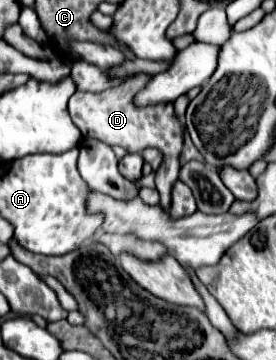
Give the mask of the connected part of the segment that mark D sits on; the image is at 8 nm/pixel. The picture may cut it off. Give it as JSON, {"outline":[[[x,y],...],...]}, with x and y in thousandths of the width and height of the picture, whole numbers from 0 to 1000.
{"outline":[[[482,203],[453,219],[453,231],[431,231],[424,242],[395,242],[366,258],[301,258],[279,253],[250,275],[250,319],[264,342],[286,353],[286,364],[315,381],[359,386],[402,408],[431,403],[467,425],[511,431],[525,408],[562,408],[591,425],[591,453],[569,469],[562,519],[583,542],[583,575],[605,581],[605,564],[620,553],[620,514],[641,503],[649,486],[649,431],[663,408],[663,336],[634,319],[627,281],[620,286],[569,286],[504,297],[489,292],[489,264],[554,219],[547,203]]]}

